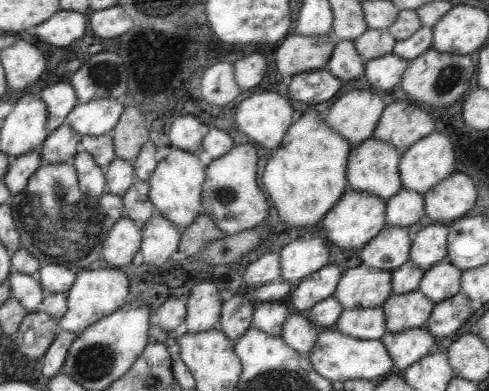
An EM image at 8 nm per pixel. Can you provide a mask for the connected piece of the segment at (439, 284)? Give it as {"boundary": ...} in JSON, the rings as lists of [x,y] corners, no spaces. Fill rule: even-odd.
{"boundary":[[[446,256],[424,271],[418,290],[432,302],[439,303],[461,291],[462,271]]]}

